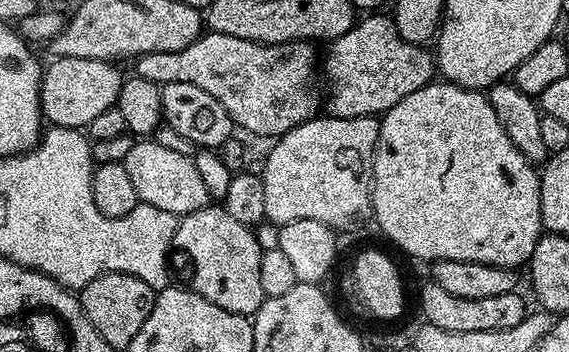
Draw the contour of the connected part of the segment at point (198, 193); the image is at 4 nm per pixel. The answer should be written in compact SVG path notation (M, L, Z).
M153 139L135 141L122 163L141 203L181 216L207 207L211 201L209 190L199 176L195 161L180 152L165 148Z

